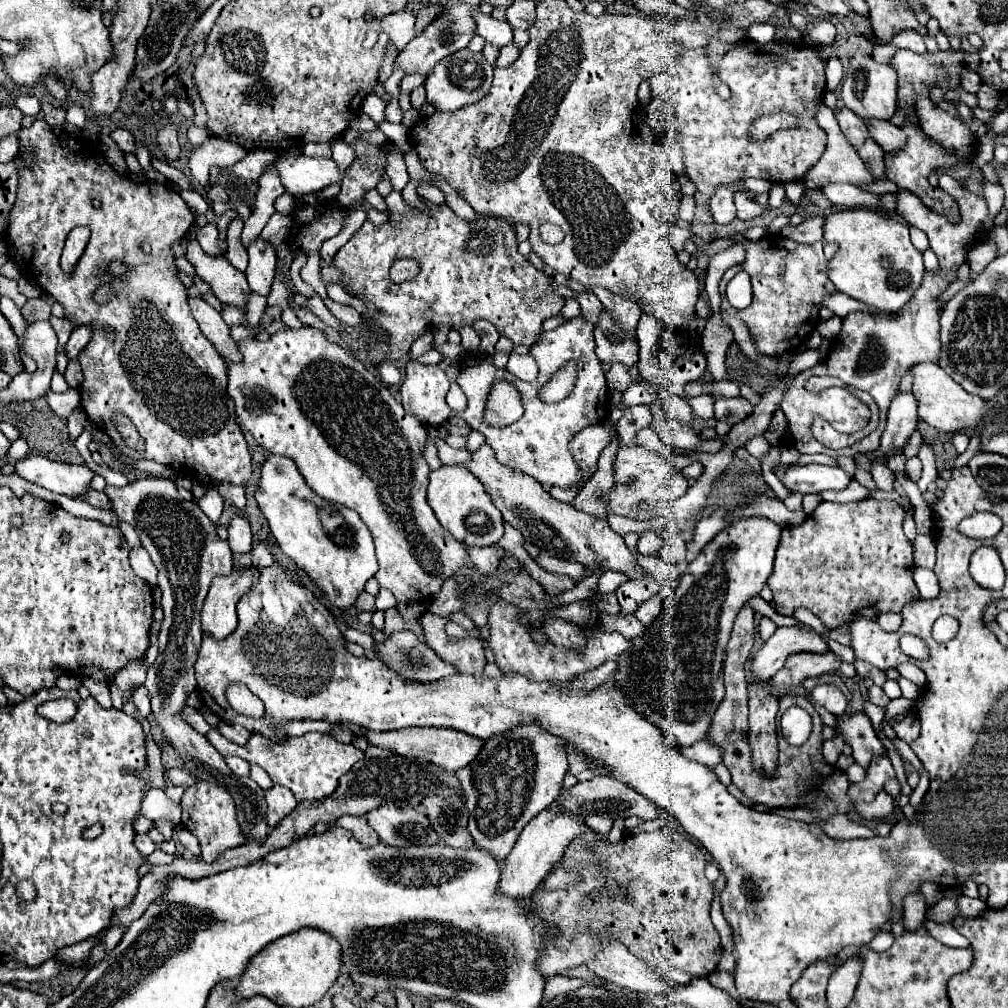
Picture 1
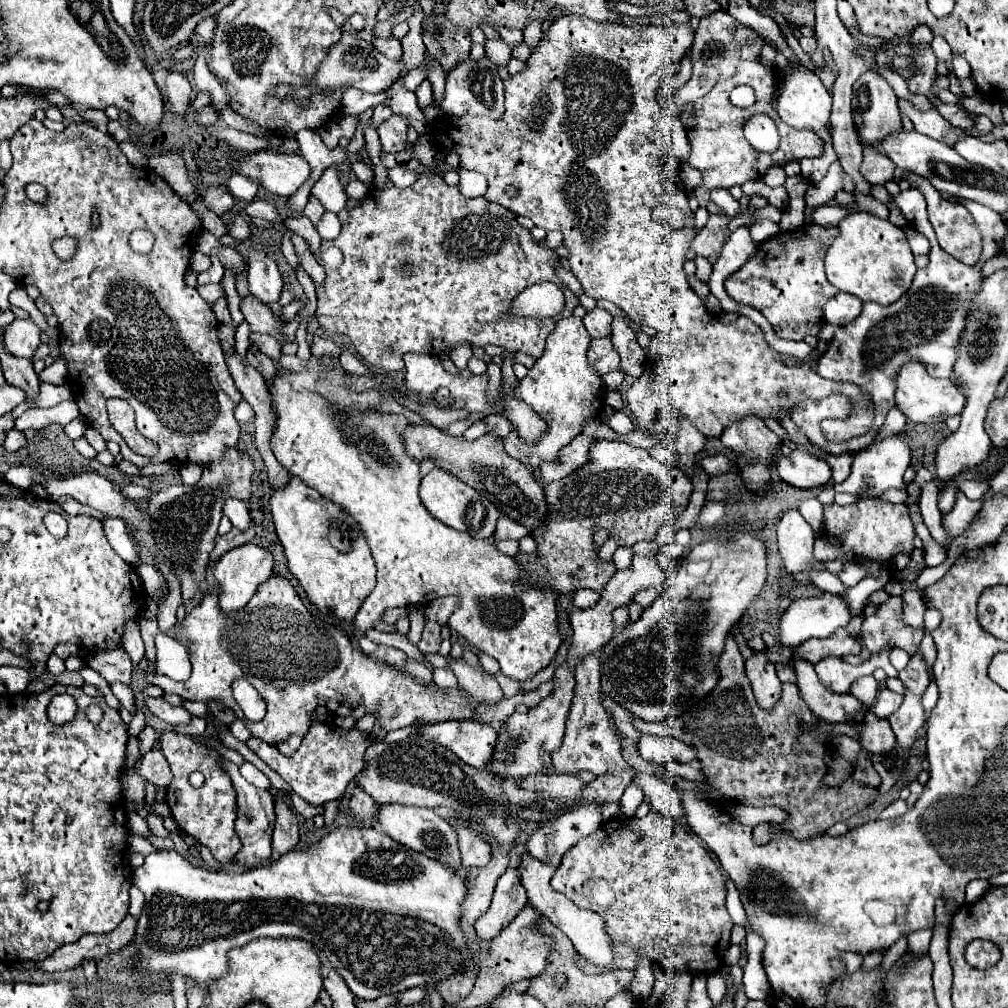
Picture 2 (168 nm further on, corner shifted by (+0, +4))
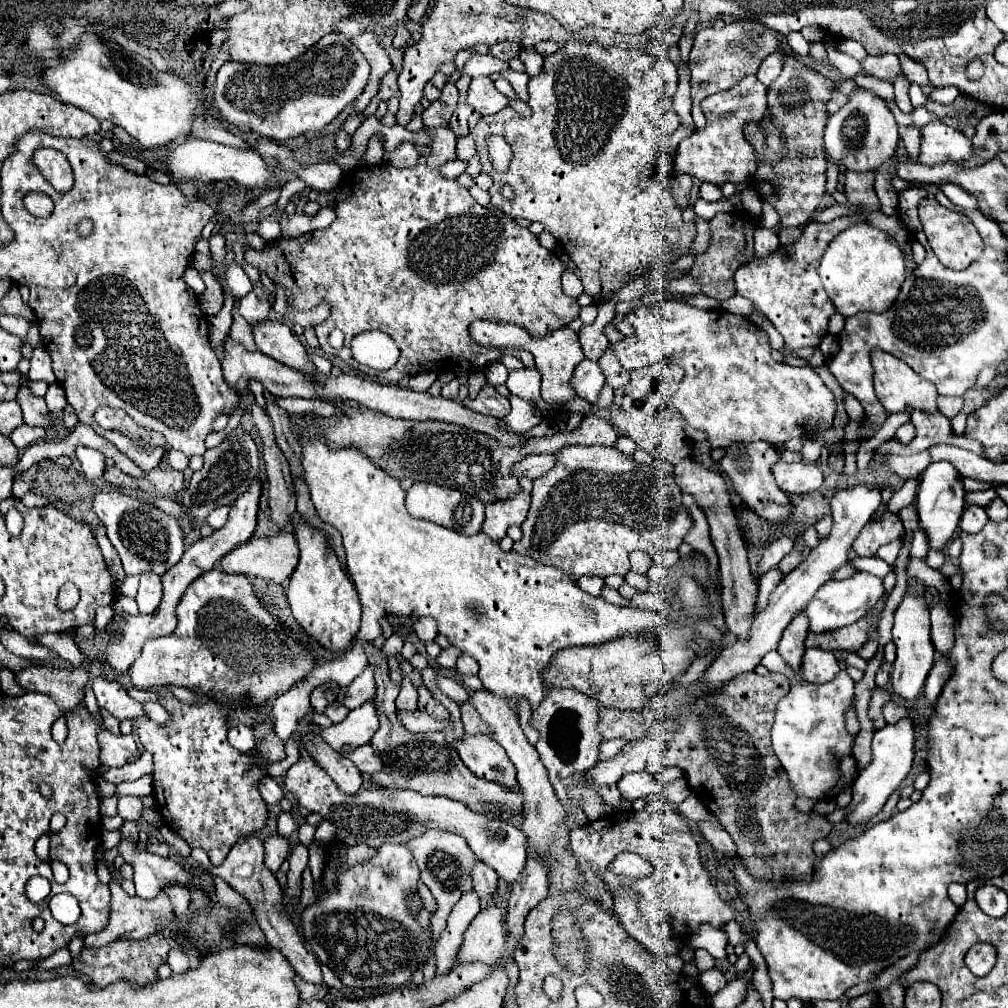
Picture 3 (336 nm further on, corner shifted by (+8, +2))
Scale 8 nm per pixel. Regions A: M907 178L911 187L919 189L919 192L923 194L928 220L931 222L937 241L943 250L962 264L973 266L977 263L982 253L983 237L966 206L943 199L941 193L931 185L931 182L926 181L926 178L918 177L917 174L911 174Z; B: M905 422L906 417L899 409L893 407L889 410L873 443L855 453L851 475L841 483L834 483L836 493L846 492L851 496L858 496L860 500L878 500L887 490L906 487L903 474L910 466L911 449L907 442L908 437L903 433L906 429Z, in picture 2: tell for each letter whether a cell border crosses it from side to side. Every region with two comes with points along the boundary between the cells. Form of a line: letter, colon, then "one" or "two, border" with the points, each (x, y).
A: one
B: two, border (902, 432), (884, 437), (873, 443)

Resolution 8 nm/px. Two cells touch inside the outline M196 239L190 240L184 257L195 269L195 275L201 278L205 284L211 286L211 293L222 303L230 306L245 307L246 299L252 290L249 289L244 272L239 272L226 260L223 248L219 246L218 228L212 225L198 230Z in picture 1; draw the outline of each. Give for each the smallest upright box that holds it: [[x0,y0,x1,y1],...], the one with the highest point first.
[[196,225,224,257],[184,239,249,307]]

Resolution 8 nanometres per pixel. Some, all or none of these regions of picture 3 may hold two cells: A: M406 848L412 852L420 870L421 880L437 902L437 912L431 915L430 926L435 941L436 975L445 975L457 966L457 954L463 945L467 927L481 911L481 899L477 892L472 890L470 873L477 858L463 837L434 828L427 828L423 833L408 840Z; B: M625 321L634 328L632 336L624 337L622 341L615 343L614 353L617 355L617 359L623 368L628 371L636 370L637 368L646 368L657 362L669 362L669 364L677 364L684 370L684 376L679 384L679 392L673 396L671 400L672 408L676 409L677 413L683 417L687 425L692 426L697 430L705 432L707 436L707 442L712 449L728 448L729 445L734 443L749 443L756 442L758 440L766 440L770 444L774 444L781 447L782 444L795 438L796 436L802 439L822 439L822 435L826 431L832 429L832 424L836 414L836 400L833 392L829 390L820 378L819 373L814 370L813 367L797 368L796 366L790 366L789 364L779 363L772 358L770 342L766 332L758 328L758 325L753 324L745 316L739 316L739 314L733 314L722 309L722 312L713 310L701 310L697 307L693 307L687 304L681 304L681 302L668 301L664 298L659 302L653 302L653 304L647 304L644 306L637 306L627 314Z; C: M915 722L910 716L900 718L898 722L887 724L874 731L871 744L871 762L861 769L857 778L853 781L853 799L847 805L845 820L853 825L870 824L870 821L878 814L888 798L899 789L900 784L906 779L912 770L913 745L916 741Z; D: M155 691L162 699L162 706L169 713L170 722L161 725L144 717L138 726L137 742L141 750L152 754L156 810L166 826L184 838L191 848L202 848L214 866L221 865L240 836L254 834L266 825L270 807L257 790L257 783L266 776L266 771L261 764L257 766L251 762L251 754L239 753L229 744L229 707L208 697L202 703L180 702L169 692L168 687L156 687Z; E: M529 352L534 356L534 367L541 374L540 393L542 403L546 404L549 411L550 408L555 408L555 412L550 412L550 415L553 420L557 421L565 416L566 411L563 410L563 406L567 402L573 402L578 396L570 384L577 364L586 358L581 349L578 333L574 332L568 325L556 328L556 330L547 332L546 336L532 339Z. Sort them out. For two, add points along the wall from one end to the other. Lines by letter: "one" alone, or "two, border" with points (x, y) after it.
A: two, border (471, 890), (465, 891), (452, 906), (446, 917), (445, 925), (435, 942)
B: one
C: one
D: one
E: one

